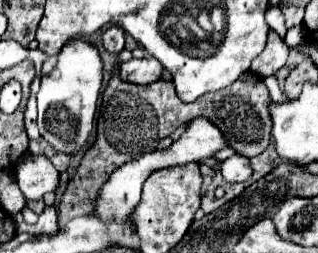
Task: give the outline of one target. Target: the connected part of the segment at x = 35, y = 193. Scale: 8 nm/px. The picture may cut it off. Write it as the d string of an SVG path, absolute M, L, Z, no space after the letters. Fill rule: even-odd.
M26 154L16 166L16 178L26 200L40 200L46 192L54 192L58 188L60 172L44 154Z

